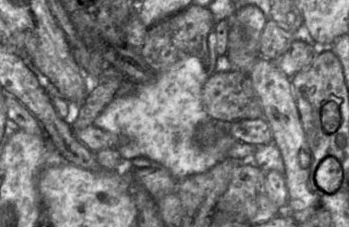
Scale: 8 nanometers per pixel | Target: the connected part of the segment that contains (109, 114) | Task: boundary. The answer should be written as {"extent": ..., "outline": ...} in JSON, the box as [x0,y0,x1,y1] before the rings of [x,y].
{"extent":[93,28,236,181],"outline":[[[212,28],[207,38],[208,59],[195,55],[188,56],[163,70],[159,70],[154,80],[146,83],[138,83],[132,92],[126,95],[116,96],[94,120],[93,125],[95,127],[119,137],[118,151],[126,164],[132,164],[132,168],[144,168],[135,165],[131,160],[137,157],[147,157],[167,168],[179,181],[194,174],[207,172],[227,157],[229,148],[236,141],[228,131],[224,131],[211,146],[201,146],[196,140],[196,129],[201,123],[208,121],[210,118],[203,107],[201,94],[204,83],[216,71],[218,57],[216,43],[216,31]]]}

